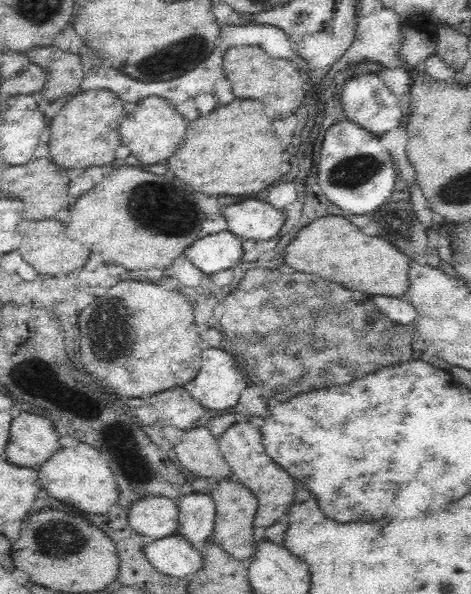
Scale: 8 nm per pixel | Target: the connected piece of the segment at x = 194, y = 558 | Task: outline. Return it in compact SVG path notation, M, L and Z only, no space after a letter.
M182 535L161 538L145 546L145 555L152 566L174 578L192 578L204 568L203 555Z

